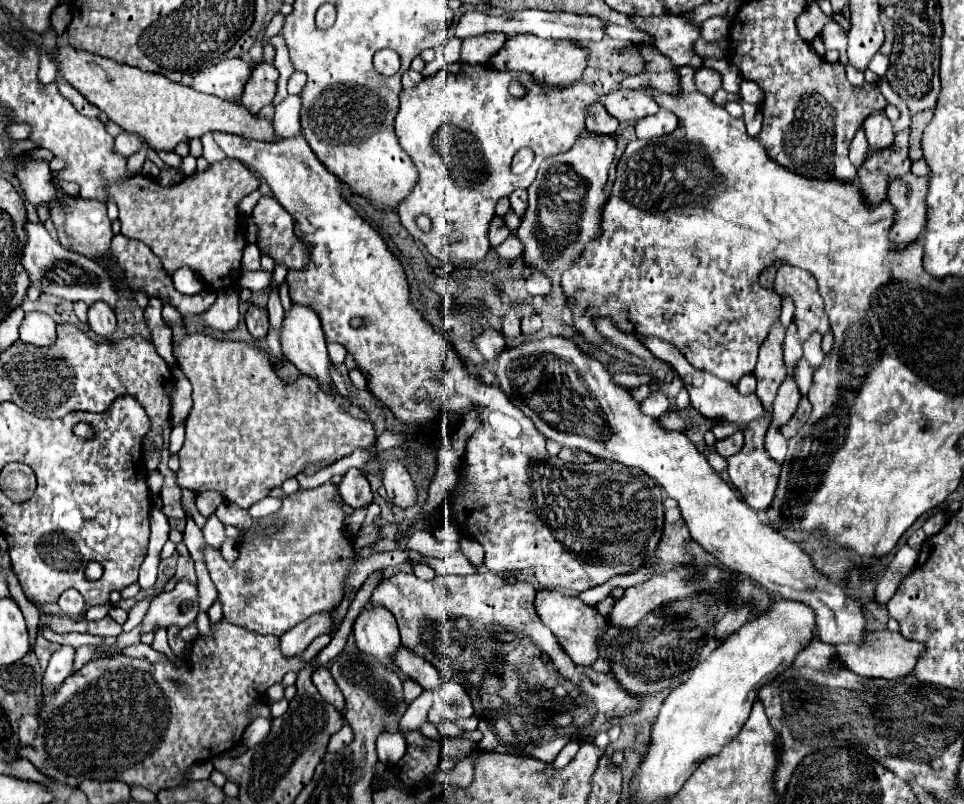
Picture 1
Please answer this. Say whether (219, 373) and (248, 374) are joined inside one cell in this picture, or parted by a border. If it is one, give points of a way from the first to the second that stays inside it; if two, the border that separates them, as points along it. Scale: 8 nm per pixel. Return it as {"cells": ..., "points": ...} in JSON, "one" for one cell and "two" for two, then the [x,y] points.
{"cells":"one","points":[[229,367]]}

